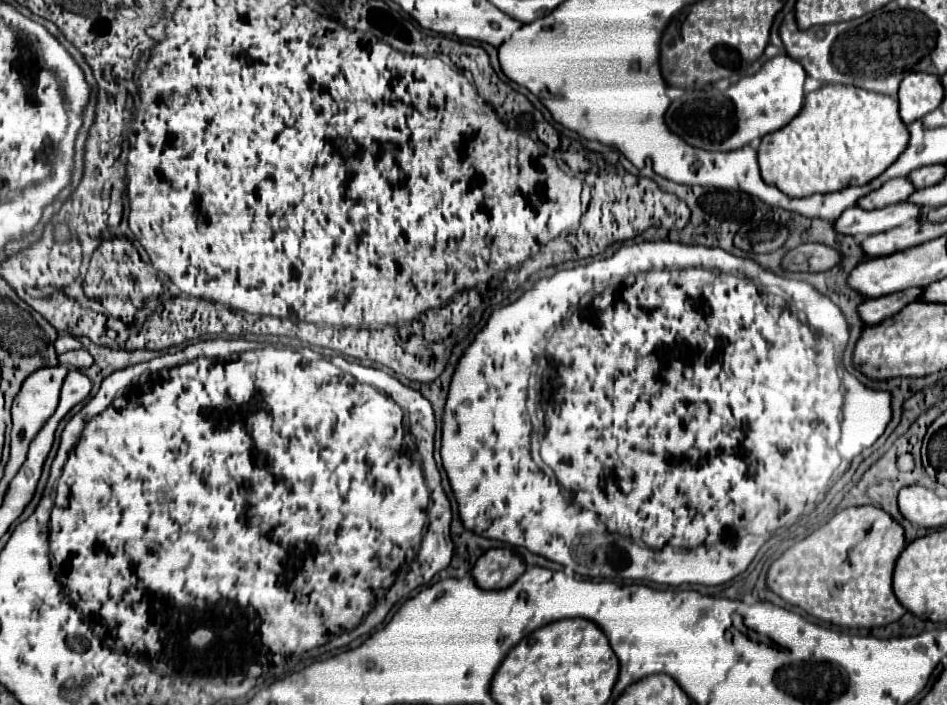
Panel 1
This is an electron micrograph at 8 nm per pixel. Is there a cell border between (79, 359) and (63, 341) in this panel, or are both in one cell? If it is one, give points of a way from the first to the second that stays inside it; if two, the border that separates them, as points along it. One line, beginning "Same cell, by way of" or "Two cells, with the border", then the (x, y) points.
Two cells, with the border (58, 355), (65, 352), (70, 352), (71, 350), (78, 350), (83, 347)

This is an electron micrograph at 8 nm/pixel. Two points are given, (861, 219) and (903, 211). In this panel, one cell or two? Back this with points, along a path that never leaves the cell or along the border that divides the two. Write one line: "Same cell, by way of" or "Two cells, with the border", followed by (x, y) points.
Same cell, by way of (882, 220)

